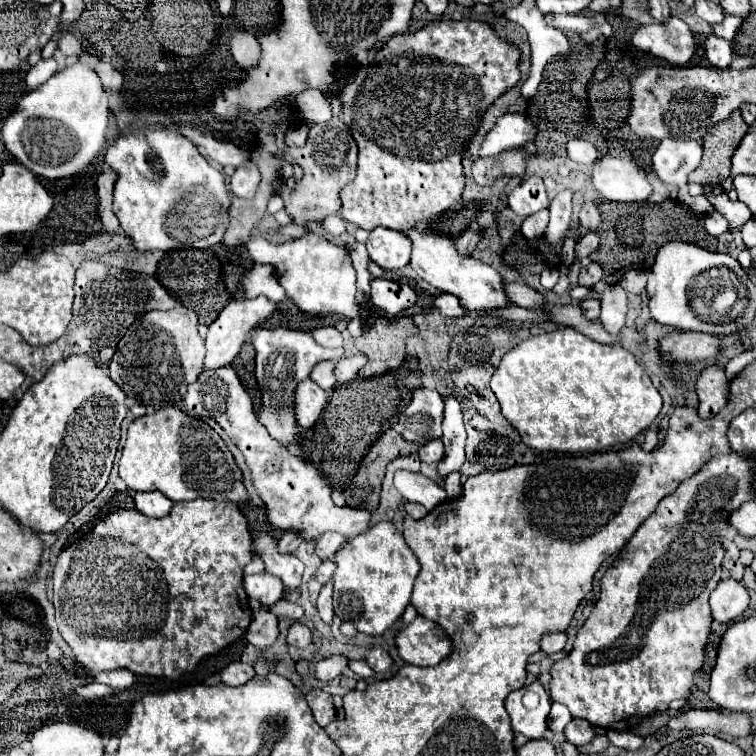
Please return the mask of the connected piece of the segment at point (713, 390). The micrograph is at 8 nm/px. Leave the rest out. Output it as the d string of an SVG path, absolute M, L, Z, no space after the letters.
M708 365L702 371L698 371L696 393L700 399L698 407L700 417L702 419L714 417L726 405L728 397L728 377L724 375L724 369L718 365Z

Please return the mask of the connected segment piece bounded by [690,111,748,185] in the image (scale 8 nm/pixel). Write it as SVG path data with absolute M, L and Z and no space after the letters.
M734 111L724 123L718 123L704 135L704 155L700 167L690 175L694 183L722 183L730 175L730 159L746 135L748 125L744 123L740 111Z

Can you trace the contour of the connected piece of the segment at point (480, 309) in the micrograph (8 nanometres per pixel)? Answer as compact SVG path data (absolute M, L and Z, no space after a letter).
M412 227L402 233L412 241L410 267L436 289L456 295L460 299L462 307L470 315L488 315L488 311L508 305L506 293L502 289L504 279L498 275L498 271L478 259L460 255L452 237L432 231L432 229L418 229L418 227Z

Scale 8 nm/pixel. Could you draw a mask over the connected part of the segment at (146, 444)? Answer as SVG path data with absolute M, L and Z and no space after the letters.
M164 407L152 415L134 419L128 425L128 439L120 459L120 477L136 491L162 491L172 501L196 497L220 497L220 501L246 501L242 473L220 435L200 419L182 413L178 407Z

